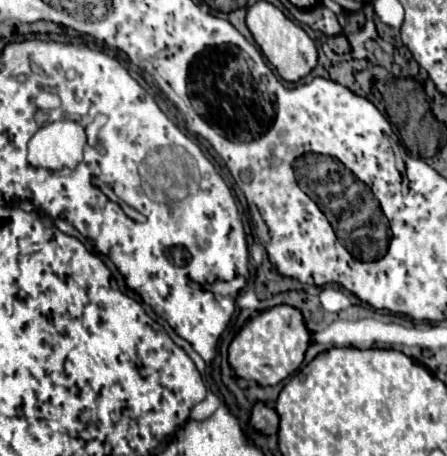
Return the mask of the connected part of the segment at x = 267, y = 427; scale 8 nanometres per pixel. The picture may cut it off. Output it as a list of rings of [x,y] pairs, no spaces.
[[[256,403],[252,407],[250,425],[256,431],[262,431],[264,435],[274,435],[278,431],[278,415],[274,409],[268,409],[264,403]]]

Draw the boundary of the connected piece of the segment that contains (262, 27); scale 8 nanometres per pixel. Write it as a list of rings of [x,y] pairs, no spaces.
[[[258,1],[256,5],[248,7],[246,25],[248,25],[254,41],[258,43],[258,47],[266,55],[266,59],[278,69],[278,75],[284,81],[296,83],[296,81],[300,81],[302,77],[306,77],[316,67],[316,63],[318,63],[318,49],[316,49],[314,41],[306,35],[306,31],[300,25],[296,25],[294,21],[290,21],[272,3]]]

